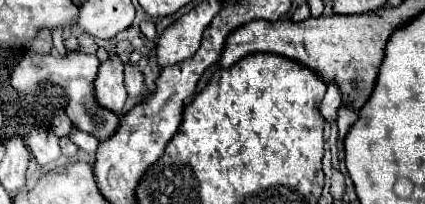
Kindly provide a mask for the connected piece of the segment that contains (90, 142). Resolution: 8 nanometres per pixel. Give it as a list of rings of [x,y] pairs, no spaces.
[[[72,128],[72,130],[68,132],[68,136],[64,136],[64,138],[68,138],[68,140],[74,142],[80,150],[86,150],[86,152],[94,152],[96,146],[98,146],[98,140],[96,140],[92,134],[82,132],[82,130],[76,130],[76,128]]]

